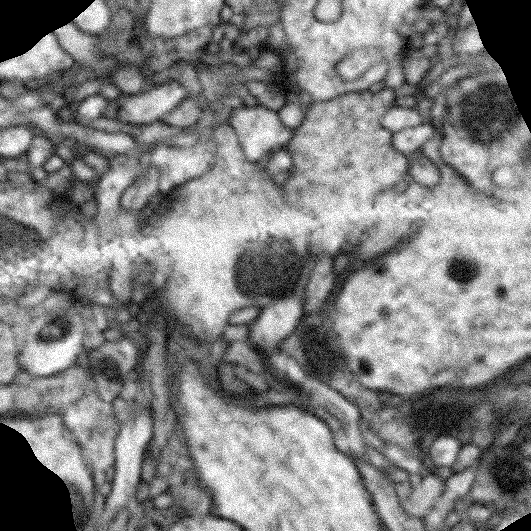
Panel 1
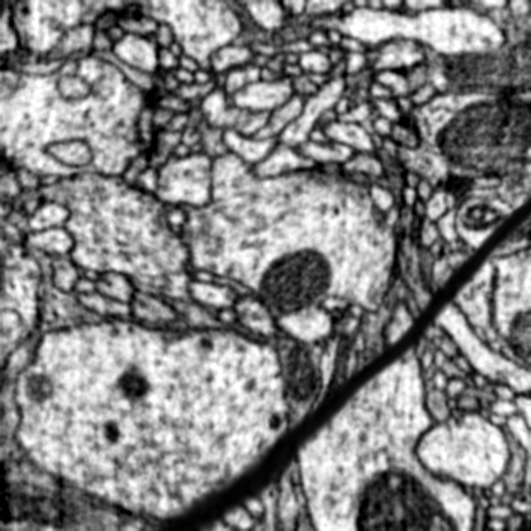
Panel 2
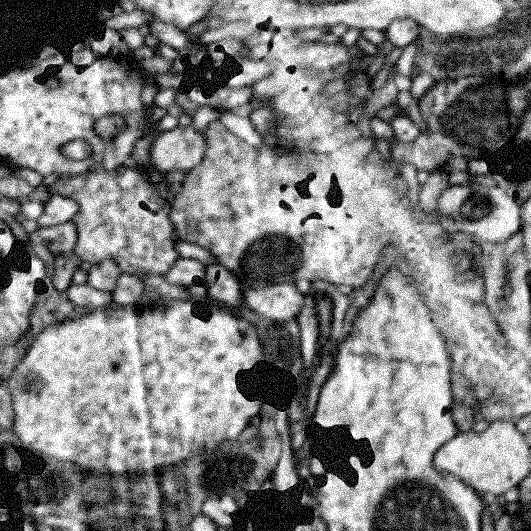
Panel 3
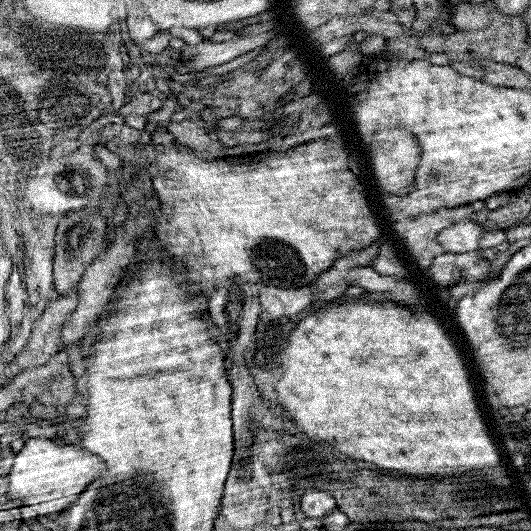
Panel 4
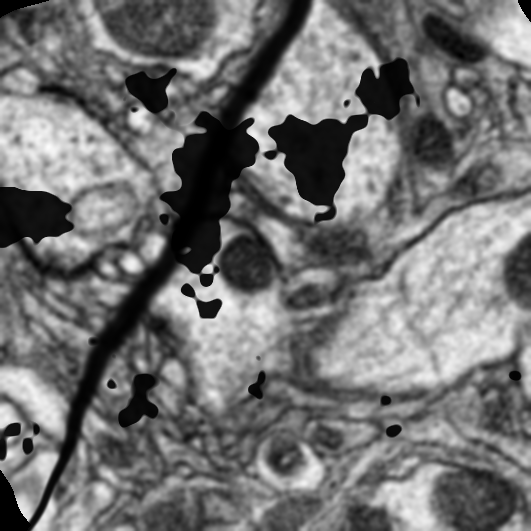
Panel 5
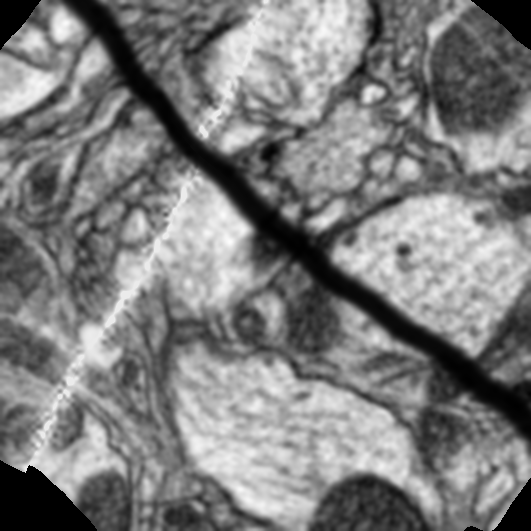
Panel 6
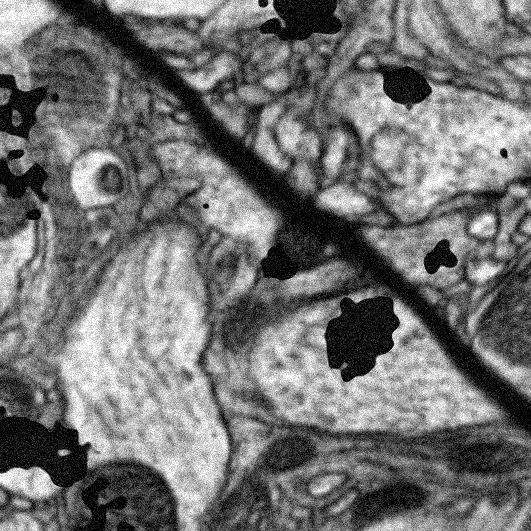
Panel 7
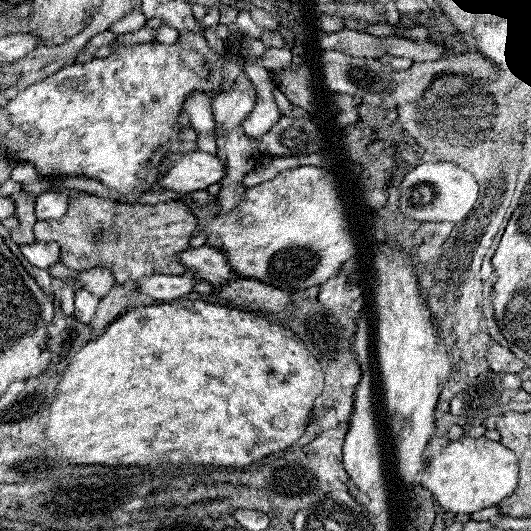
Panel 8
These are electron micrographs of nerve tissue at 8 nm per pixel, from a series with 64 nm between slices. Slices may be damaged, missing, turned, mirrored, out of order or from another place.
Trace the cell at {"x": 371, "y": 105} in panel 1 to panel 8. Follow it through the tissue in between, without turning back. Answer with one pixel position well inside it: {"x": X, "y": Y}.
{"x": 129, "y": 240}

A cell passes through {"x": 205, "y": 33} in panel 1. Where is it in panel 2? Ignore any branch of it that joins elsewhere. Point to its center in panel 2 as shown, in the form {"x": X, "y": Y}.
{"x": 225, "y": 59}

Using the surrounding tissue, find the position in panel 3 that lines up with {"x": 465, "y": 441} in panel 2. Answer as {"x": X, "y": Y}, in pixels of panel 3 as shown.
{"x": 484, "y": 448}

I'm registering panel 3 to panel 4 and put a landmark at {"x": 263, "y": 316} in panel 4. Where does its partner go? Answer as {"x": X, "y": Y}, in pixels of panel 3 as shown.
{"x": 291, "y": 314}

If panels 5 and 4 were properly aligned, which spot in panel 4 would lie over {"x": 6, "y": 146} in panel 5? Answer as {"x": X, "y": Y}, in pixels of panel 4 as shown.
{"x": 495, "y": 101}

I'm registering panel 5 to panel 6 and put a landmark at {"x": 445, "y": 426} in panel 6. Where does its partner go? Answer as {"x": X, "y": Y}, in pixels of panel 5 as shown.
{"x": 483, "y": 169}

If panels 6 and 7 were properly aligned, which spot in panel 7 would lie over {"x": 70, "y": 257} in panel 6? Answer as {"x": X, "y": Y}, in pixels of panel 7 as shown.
{"x": 132, "y": 114}

